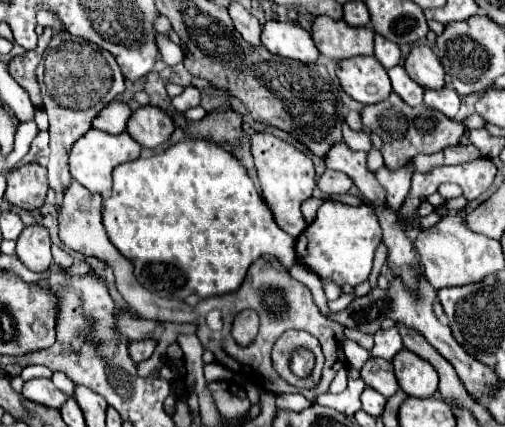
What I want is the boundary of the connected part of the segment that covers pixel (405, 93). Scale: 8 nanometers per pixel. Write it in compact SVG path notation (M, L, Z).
M398 65L398 67L392 67L392 69L388 71L388 75L390 75L390 79L392 79L392 89L394 89L394 93L398 93L404 103L408 103L408 105L412 105L412 107L422 105L422 93L424 93L424 89L422 89L416 81L412 81L412 79L408 77L408 73L404 71L404 67L400 67L400 65Z

